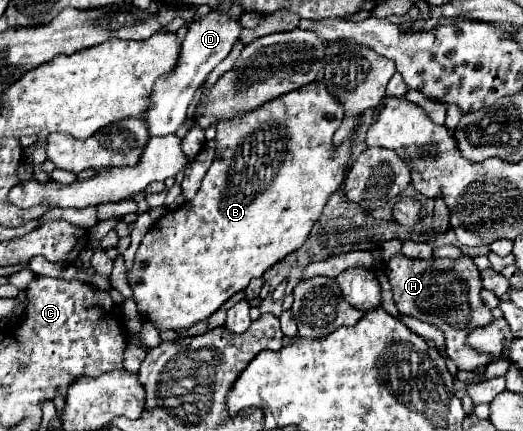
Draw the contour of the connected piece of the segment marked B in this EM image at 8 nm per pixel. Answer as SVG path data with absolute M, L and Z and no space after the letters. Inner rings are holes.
M309 83L297 91L291 91L287 95L281 95L273 101L267 101L265 105L241 115L241 117L235 117L235 119L229 119L229 121L221 121L217 125L217 137L215 137L215 143L217 143L217 157L213 161L213 165L209 167L207 175L203 177L203 183L201 183L201 189L197 191L197 195L183 203L179 209L171 209L167 211L159 221L153 223L153 227L149 229L149 233L143 237L139 249L137 249L137 259L135 259L135 267L129 275L129 285L135 293L135 303L137 303L137 309L141 313L143 319L151 321L157 329L181 329L181 327L191 327L199 321L205 321L209 315L213 315L229 297L233 297L235 293L239 291L245 291L249 281L253 277L263 277L263 273L273 267L277 261L281 261L283 257L287 257L289 253L297 251L309 237L315 221L321 217L321 211L325 207L325 203L329 201L329 197L339 189L339 185L343 183L345 179L345 171L349 169L349 163L351 163L351 145L353 145L353 139L355 139L355 133L357 133L357 127L353 131L353 135L349 139L345 139L345 143L341 143L337 149L333 145L333 133L339 129L341 125L341 119L343 119L343 107L341 103L337 103L337 99L333 99L333 95L327 93L327 87L325 83Z

